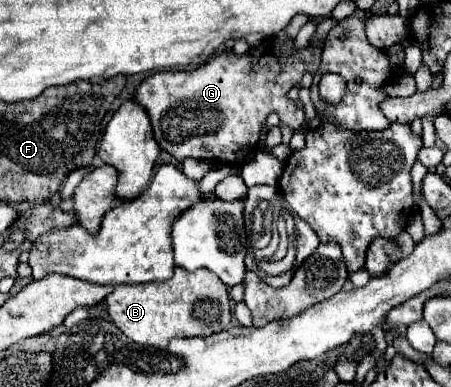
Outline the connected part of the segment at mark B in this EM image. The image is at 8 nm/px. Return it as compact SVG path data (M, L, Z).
M174 268L174 276L166 282L118 284L104 304L122 334L136 344L152 348L166 348L172 338L208 338L226 330L232 316L226 284L218 280L214 272L204 268L196 272Z

